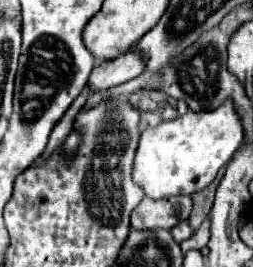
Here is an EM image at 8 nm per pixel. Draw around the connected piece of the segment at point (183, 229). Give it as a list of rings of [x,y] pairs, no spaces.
[[[180,222],[180,224],[174,226],[170,232],[172,232],[172,238],[174,238],[178,244],[180,244],[182,240],[186,240],[186,238],[192,236],[192,228],[188,226],[188,222]]]

